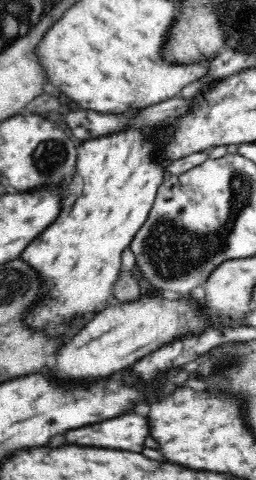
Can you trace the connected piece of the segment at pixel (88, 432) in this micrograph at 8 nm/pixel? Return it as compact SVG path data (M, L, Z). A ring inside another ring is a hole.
M125 414L117 420L109 420L103 424L93 424L89 428L67 432L65 436L69 444L143 452L145 440L151 436L151 426L147 416Z

